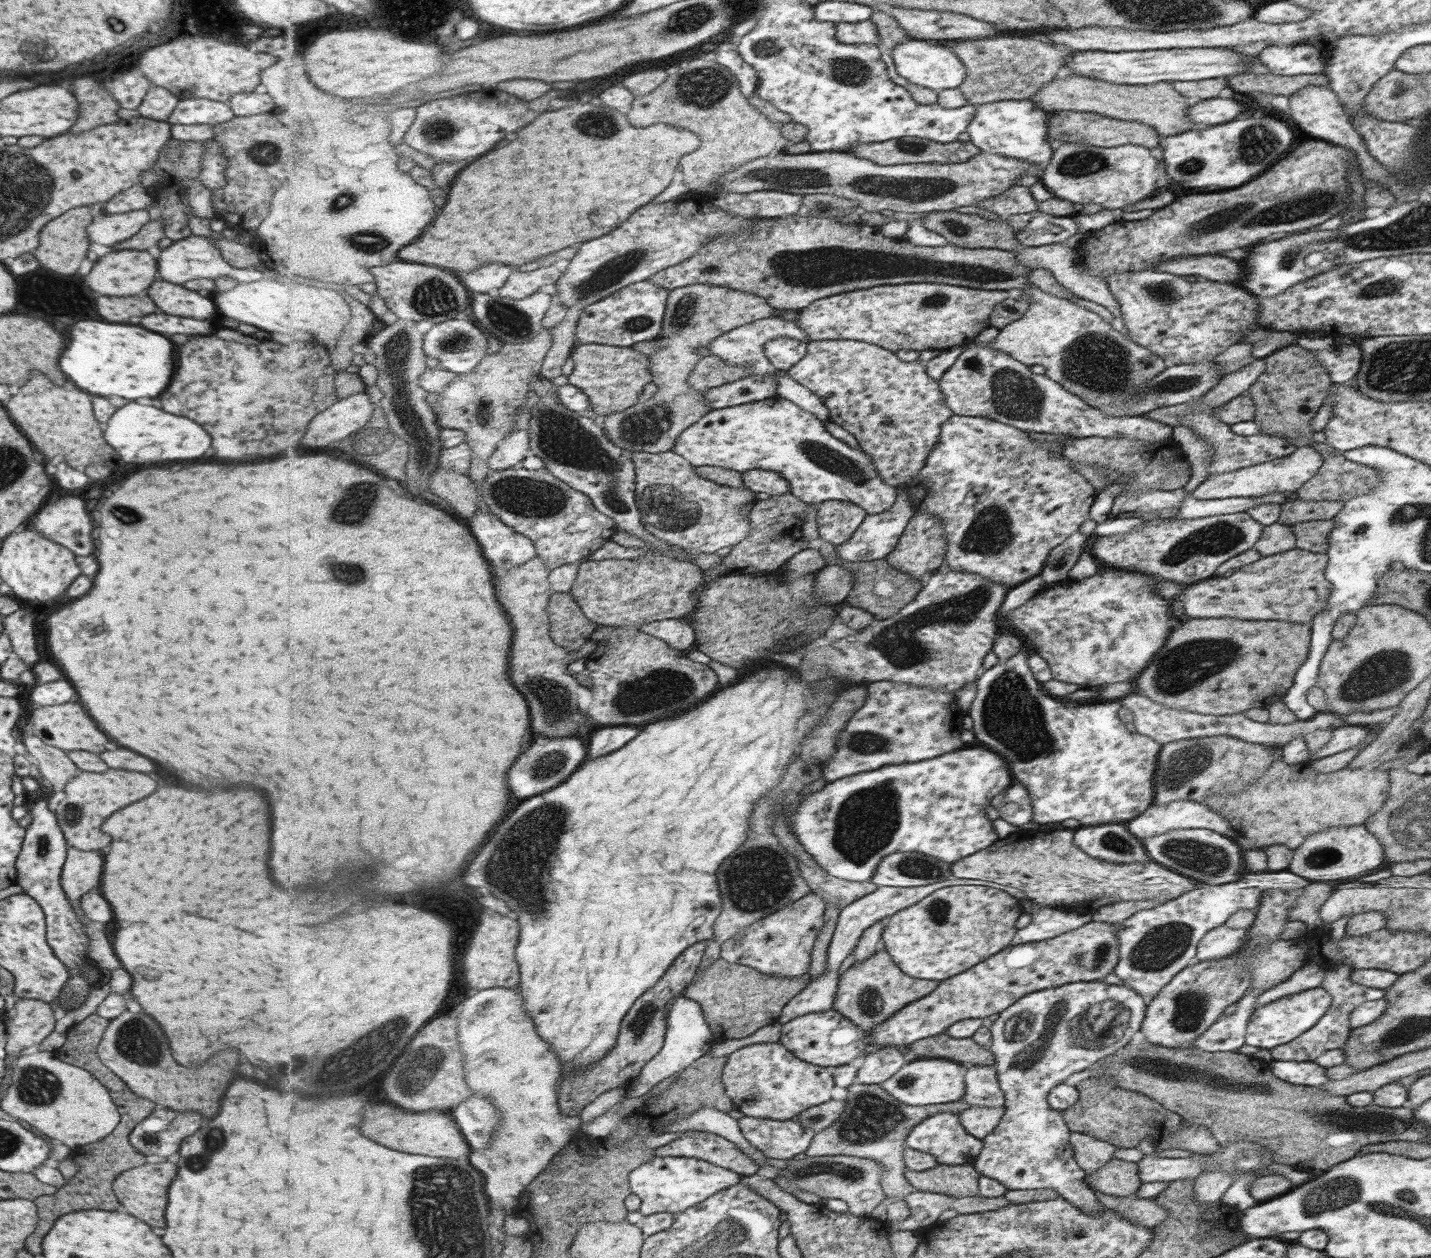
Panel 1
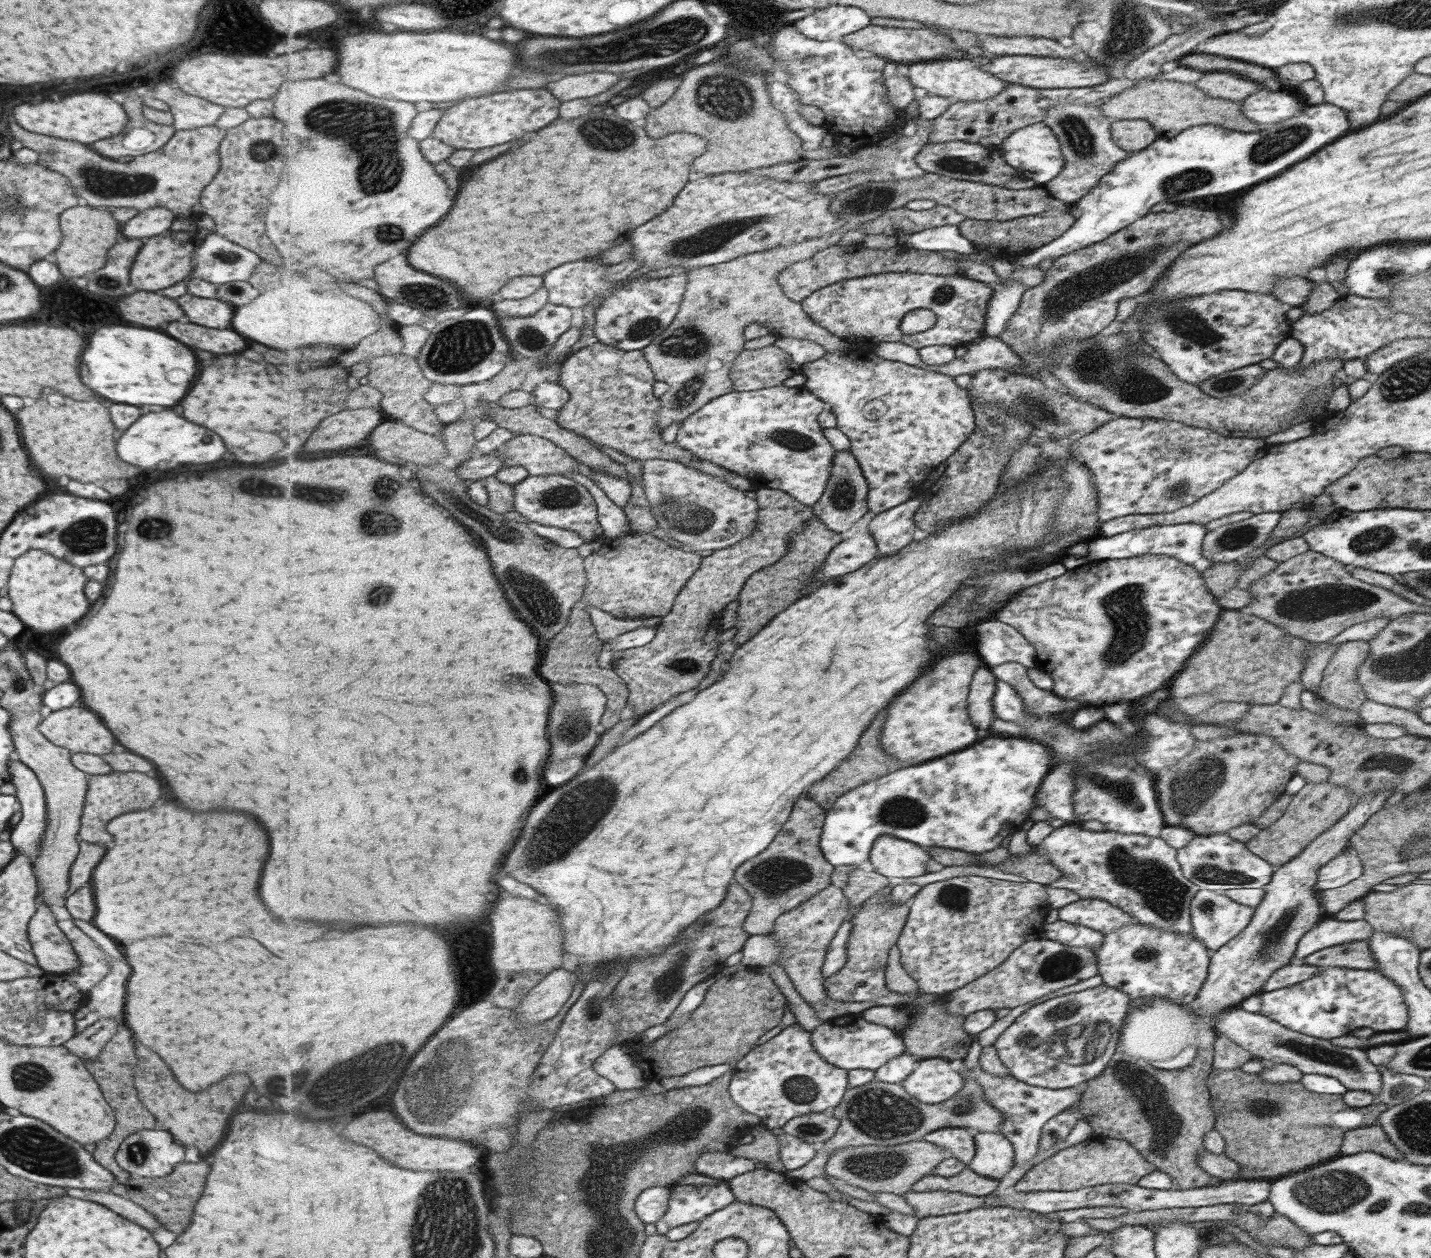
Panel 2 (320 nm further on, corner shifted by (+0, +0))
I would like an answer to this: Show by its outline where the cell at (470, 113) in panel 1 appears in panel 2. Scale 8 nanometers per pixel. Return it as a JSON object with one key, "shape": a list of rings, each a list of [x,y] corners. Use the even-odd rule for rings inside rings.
{"shape":[[[545,88],[537,90],[510,90],[490,96],[459,101],[444,110],[433,136],[451,146],[479,151],[489,146],[507,144],[523,138],[527,132],[541,130],[559,118],[561,100]]]}

